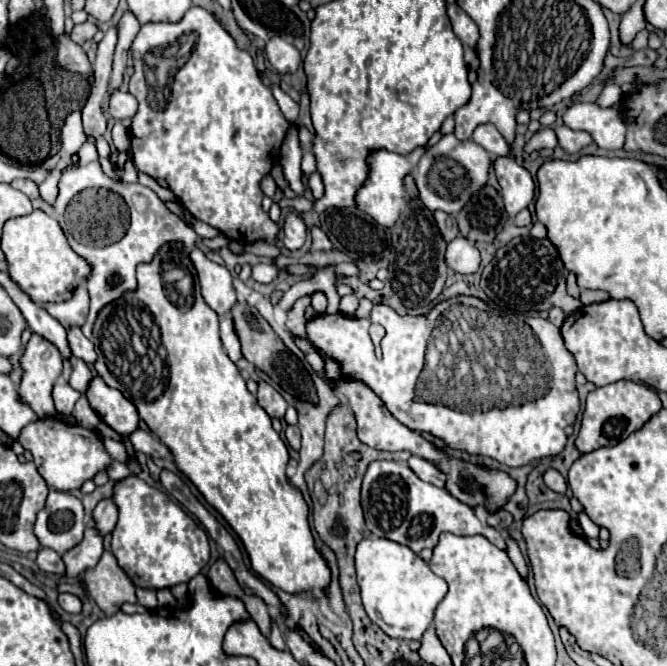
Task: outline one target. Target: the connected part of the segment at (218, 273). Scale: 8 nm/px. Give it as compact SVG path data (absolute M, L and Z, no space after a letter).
M194 248L190 252L190 260L196 266L200 286L202 286L202 296L206 304L216 312L216 314L226 314L232 310L236 304L236 292L230 282L230 272L226 266L220 266L212 260L208 260L202 250Z

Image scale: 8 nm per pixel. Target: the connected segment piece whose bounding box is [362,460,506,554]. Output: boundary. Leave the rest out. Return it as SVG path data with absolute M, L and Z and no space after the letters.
M376 460L368 466L362 482L362 510L366 526L374 536L404 544L416 554L424 548L434 548L442 532L460 536L484 534L500 550L506 550L506 538L498 530L484 526L466 504L460 504L456 498L448 496L442 488L422 482L404 462Z

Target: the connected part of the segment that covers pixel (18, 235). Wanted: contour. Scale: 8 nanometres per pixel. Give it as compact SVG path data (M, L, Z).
M42 210L12 218L4 224L2 252L8 258L10 278L38 304L68 300L92 272L90 262L70 248L60 224Z

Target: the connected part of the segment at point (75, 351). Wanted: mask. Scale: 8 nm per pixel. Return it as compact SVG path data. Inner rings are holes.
M70 326L66 332L68 332L68 346L72 350L72 356L84 360L86 364L94 364L96 360L94 344L82 334L82 330L78 326Z

